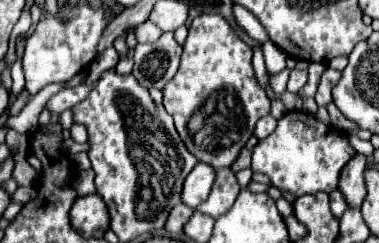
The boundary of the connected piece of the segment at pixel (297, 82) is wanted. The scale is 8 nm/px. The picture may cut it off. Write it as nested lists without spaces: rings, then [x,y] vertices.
[[[291,70],[289,82],[287,82],[287,92],[297,94],[305,86],[305,82],[307,82],[307,72],[303,72],[303,70]]]

